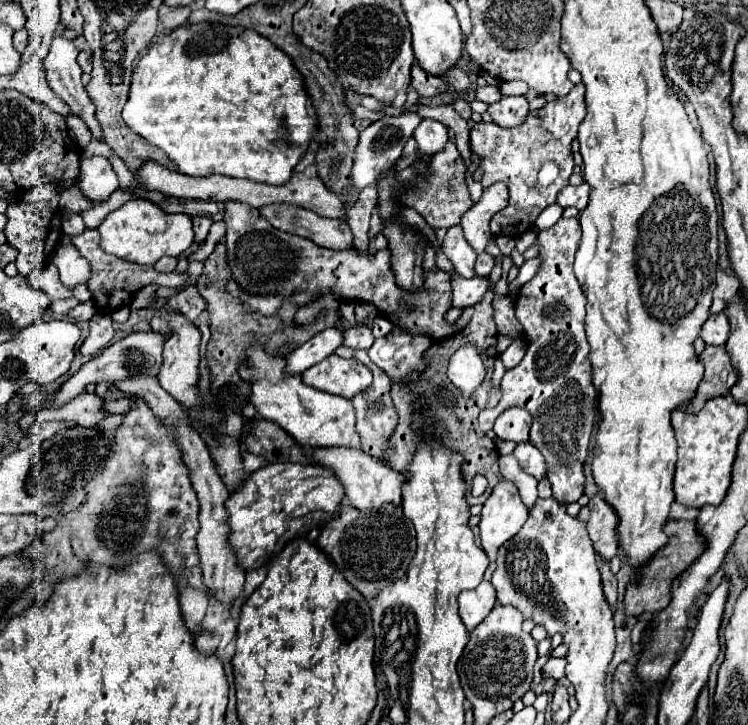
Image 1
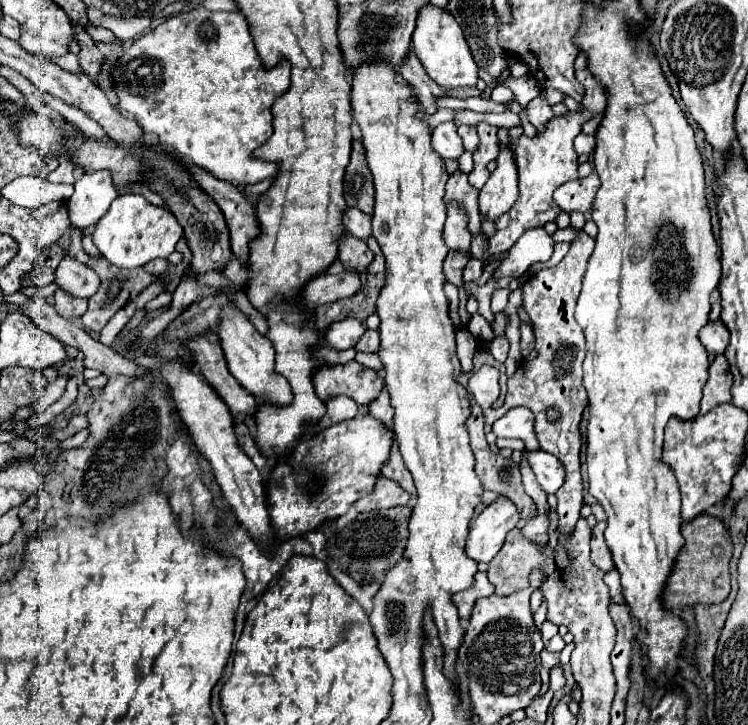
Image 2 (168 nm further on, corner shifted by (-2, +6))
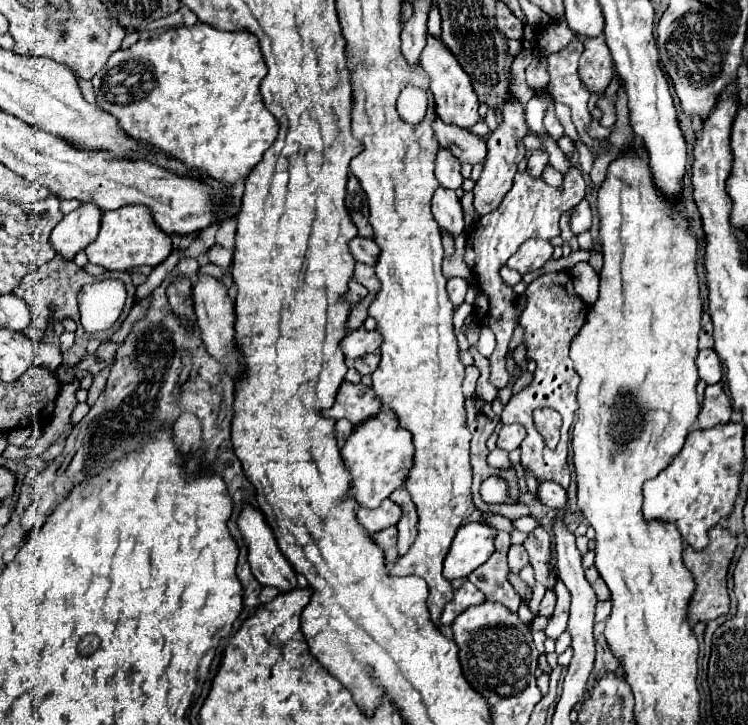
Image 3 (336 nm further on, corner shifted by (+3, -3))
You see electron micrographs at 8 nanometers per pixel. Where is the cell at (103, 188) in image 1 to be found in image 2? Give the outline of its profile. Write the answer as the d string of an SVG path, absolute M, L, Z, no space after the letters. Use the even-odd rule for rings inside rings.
M106 169L84 173L74 183L74 195L68 199L70 223L78 229L98 223L116 197L118 189L114 189L114 181L110 181L110 173L106 173Z

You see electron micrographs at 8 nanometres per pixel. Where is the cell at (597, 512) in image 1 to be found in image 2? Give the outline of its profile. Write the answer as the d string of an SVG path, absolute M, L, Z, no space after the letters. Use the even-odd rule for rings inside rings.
M598 521L596 527L592 529L592 541L590 541L590 547L592 547L592 563L596 567L600 567L602 571L608 571L614 567L614 561L610 557L610 549L606 549L606 541L602 537L606 529L606 521Z

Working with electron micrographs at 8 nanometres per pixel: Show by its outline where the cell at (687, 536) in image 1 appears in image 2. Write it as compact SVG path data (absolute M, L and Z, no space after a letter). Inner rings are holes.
M698 515L692 521L682 523L682 535L686 545L680 549L672 573L662 591L664 609L682 609L696 603L720 603L730 593L728 561L732 557L732 541L726 523L712 515Z

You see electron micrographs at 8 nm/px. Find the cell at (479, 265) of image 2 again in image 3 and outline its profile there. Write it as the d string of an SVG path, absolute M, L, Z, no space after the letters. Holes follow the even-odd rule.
M451 278L447 282L447 294L449 294L449 300L455 306L459 306L465 300L465 294L467 294L467 282L463 278Z

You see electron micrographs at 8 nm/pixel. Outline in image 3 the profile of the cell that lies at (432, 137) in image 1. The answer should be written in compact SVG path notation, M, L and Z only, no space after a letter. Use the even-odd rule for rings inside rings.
M441 148L439 154L437 154L437 162L435 164L437 164L435 166L435 176L437 176L437 180L439 180L439 184L443 188L449 188L449 190L461 188L461 184L463 184L463 176L459 172L461 164L449 150Z

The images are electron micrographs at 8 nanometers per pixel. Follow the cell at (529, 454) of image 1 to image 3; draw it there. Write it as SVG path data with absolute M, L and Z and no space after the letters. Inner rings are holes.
M541 482L539 484L539 502L553 510L563 510L567 504L567 492L557 482Z

